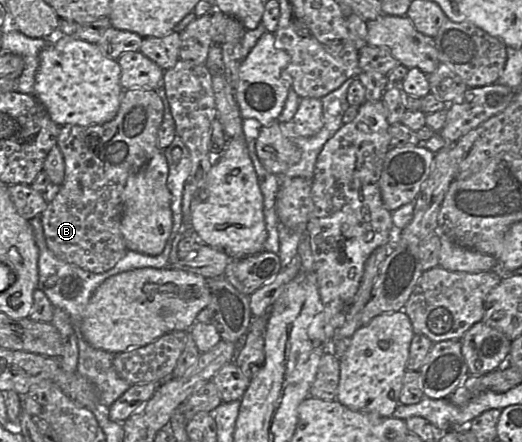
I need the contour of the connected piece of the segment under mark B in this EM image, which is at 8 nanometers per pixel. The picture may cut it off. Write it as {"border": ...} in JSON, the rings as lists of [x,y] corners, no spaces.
{"border":[[[132,88],[123,91],[118,112],[111,121],[90,126],[61,126],[57,146],[63,155],[65,178],[54,199],[40,214],[46,244],[56,258],[92,273],[104,273],[126,254],[128,249],[120,230],[121,195],[127,179],[161,150],[158,147],[158,129],[163,115],[163,102],[156,89]]]}

